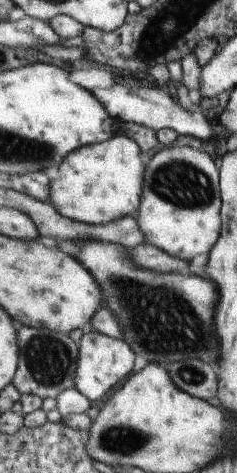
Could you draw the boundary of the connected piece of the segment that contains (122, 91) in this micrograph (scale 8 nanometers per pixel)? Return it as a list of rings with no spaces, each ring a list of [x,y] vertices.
[[[117,83],[112,85],[110,89],[91,89],[95,99],[102,103],[106,113],[110,113],[110,117],[122,119],[124,122],[134,122],[154,129],[170,128],[177,131],[180,135],[194,136],[201,141],[210,141],[214,139],[214,129],[212,123],[206,119],[199,109],[194,112],[186,111],[180,103],[170,95],[166,85],[157,85],[156,87],[136,87],[136,89],[128,89],[124,85]]]

